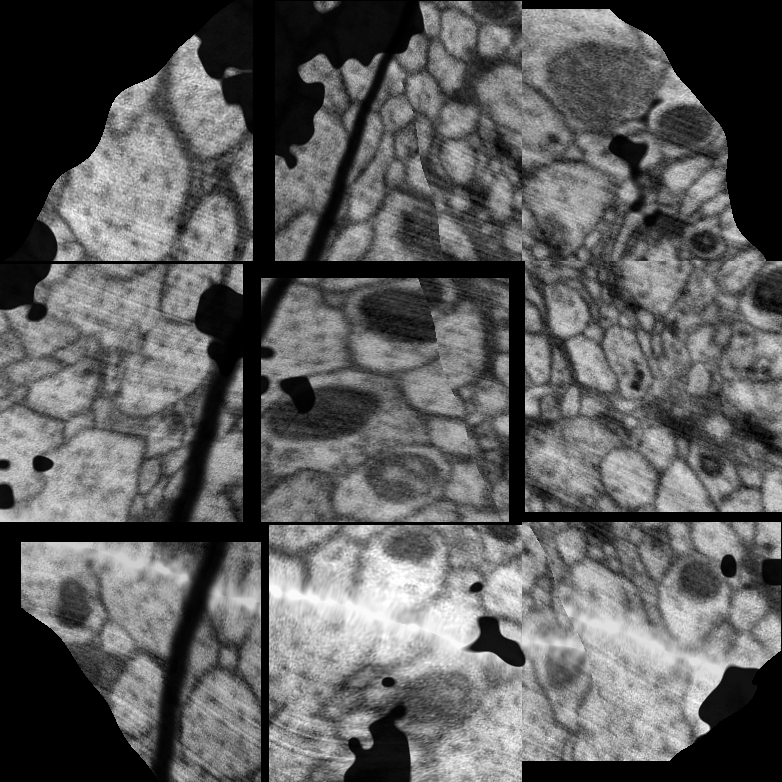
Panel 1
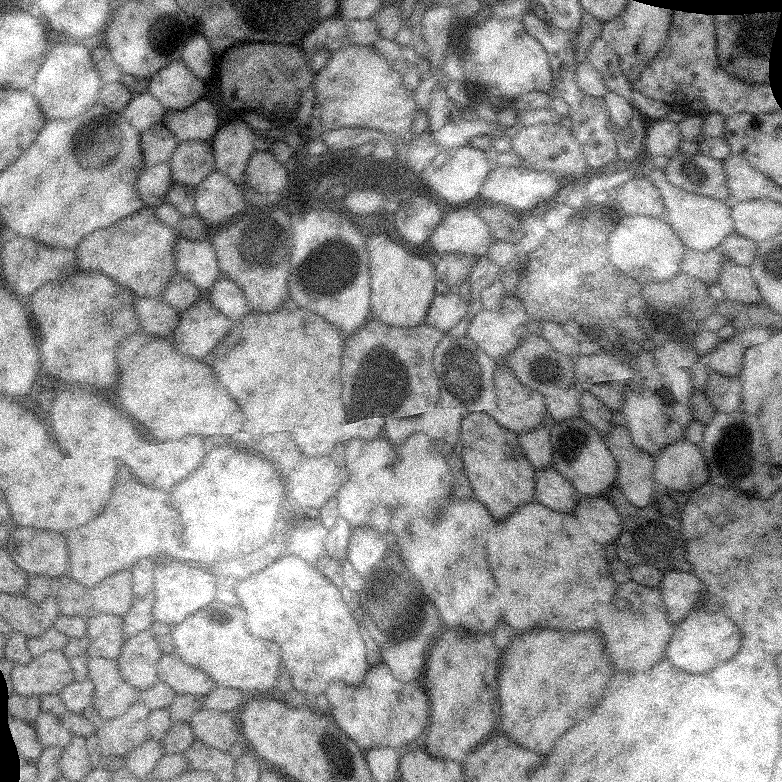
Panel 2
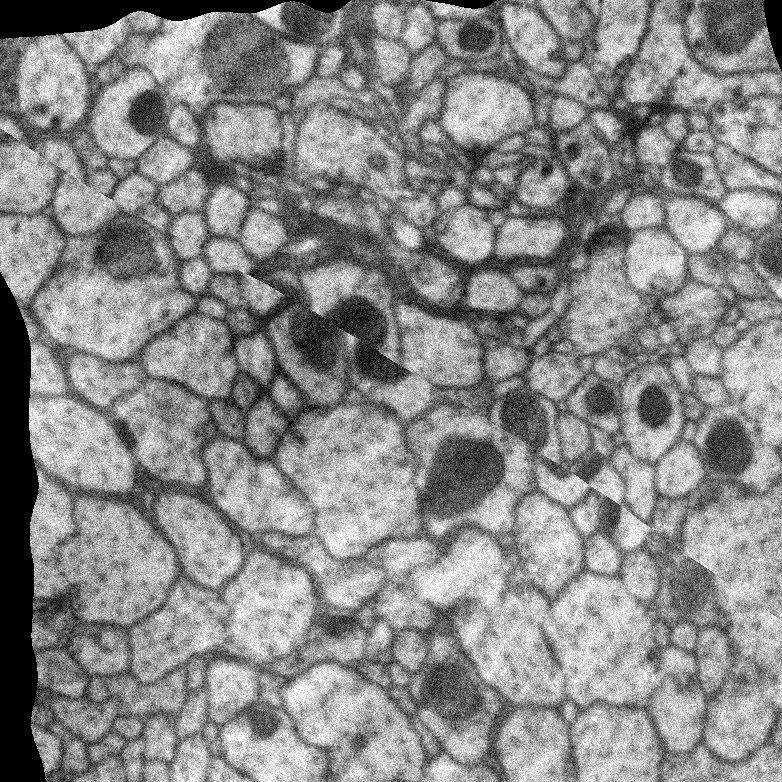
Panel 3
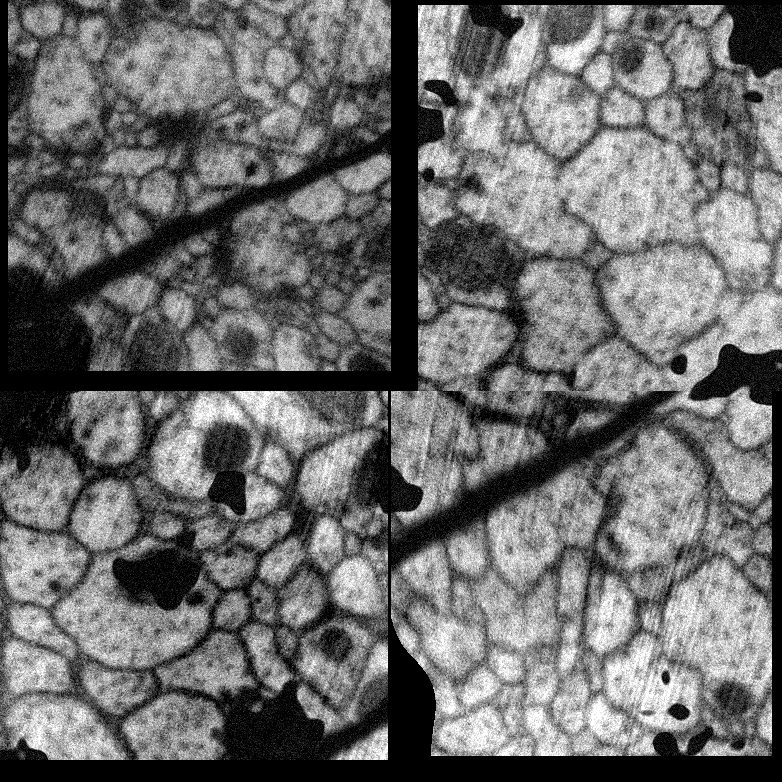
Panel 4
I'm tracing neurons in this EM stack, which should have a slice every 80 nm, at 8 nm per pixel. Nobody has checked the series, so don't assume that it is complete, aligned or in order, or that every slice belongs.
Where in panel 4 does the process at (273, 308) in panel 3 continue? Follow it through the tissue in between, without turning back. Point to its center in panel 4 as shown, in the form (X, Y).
(303, 601)

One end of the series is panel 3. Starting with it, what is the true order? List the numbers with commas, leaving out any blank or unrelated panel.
3, 2, 1, 4

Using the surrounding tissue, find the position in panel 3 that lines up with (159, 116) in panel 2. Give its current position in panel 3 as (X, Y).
(146, 192)

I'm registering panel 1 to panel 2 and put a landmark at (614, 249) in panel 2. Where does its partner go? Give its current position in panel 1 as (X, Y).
(608, 463)

